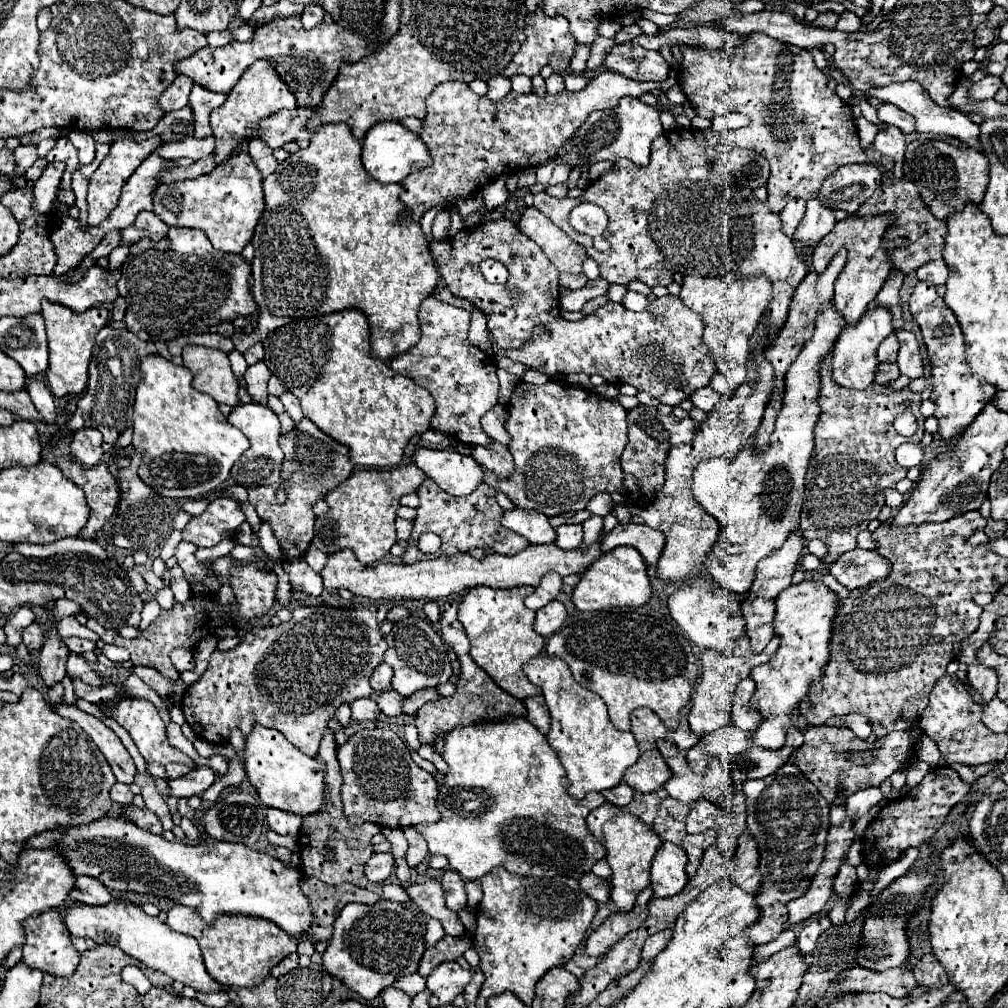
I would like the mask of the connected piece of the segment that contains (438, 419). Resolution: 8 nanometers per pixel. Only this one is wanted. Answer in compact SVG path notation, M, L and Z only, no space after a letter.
M426 298L420 306L420 340L416 346L390 360L390 368L398 374L410 376L416 384L430 390L436 400L436 414L432 428L454 436L464 444L486 446L490 438L480 426L482 414L492 410L498 402L498 376L492 358L468 340L472 314L464 308Z

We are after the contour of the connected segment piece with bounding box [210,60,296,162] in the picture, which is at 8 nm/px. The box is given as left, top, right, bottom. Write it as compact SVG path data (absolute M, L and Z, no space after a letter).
M258 60L254 62L238 80L238 84L230 90L228 100L216 108L210 116L210 126L212 126L212 134L216 138L216 162L226 160L226 156L234 150L236 142L242 138L250 138L256 134L258 122L266 116L276 114L278 110L292 110L296 108L296 96L292 94L292 90L288 88L288 84L280 78L280 74L272 68L272 64L268 60Z

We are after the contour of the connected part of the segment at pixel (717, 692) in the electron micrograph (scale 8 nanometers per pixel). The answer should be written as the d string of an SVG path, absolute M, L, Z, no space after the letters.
M742 634L740 640L736 640L736 646L732 654L718 654L718 652L702 652L702 674L696 682L694 694L692 694L692 708L688 714L688 722L690 722L690 730L702 738L708 732L714 732L726 724L730 724L730 702L732 696L736 692L736 684L744 678L750 676L754 666L766 664L774 652L778 650L778 638L774 636L770 640L770 644L762 650L762 654L752 654L750 652L750 644L746 640L746 636Z

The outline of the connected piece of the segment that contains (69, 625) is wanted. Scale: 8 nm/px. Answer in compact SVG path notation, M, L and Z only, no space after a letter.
M66 618L66 620L60 620L58 622L58 634L62 636L62 638L70 638L70 636L78 636L78 638L88 638L88 640L98 640L98 636L92 632L92 630L88 630L86 626L82 626L82 624L78 624L78 620L76 618Z

